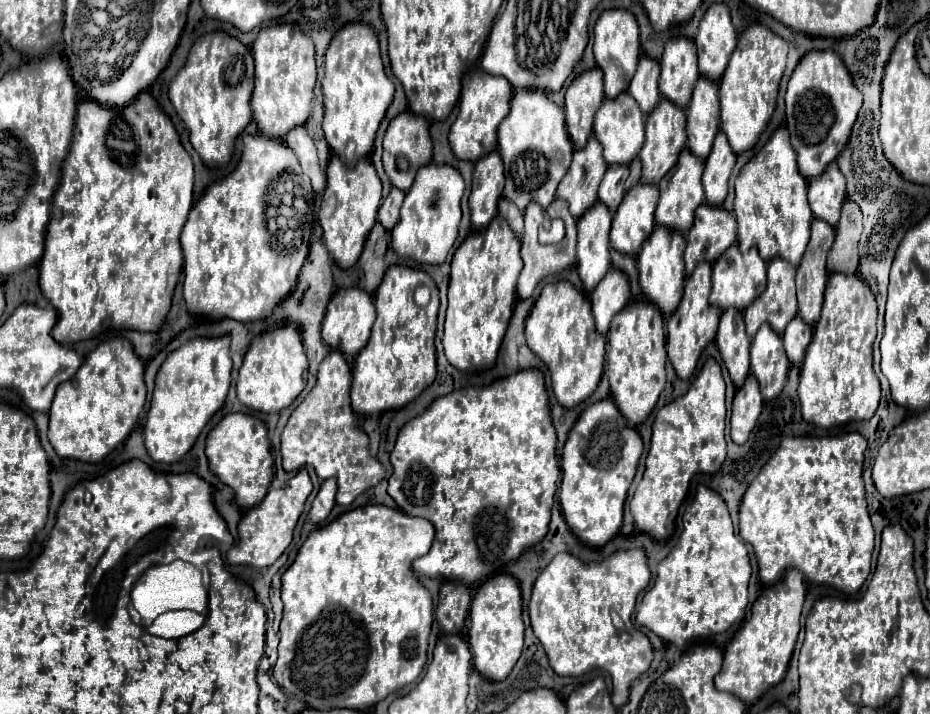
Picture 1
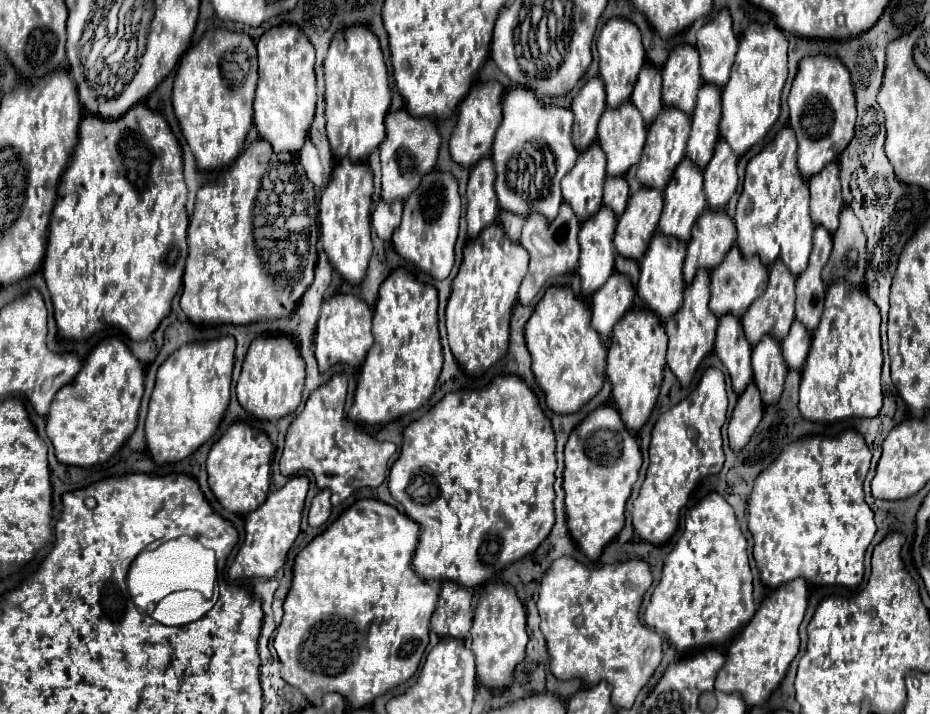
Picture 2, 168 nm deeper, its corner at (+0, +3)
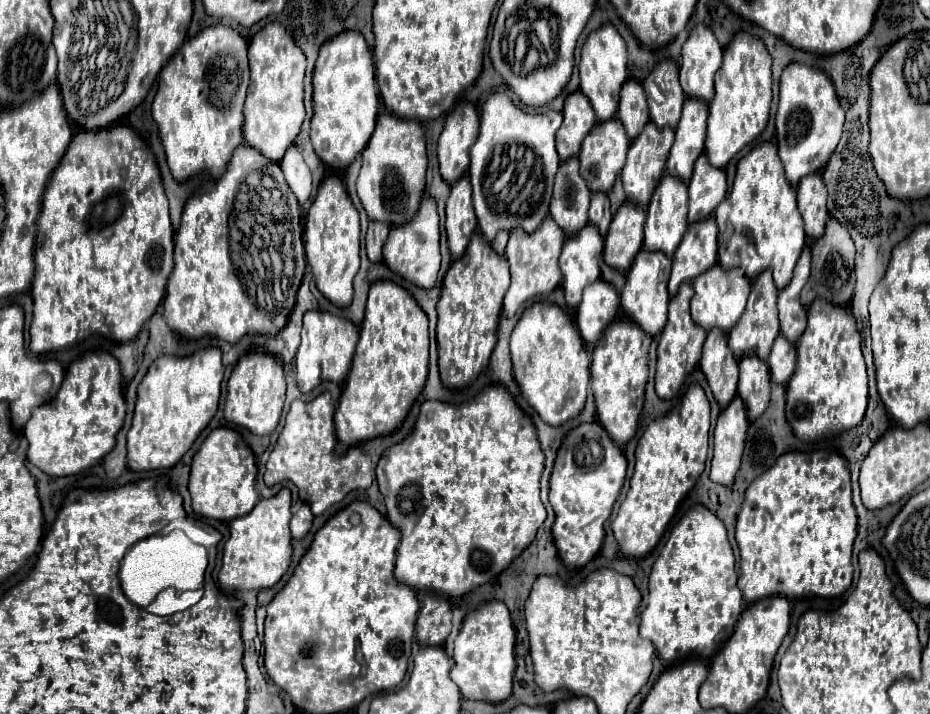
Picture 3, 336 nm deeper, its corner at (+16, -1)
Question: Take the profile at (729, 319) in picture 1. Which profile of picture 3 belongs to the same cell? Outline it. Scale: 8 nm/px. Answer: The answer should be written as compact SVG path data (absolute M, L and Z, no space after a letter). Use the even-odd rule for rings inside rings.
M708 331L700 367L708 379L708 385L720 403L720 407L728 407L728 403L736 397L738 383L738 361L728 349L724 331Z

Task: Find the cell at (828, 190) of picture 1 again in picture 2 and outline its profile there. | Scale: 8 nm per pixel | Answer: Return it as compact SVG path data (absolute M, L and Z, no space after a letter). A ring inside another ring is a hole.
M828 163L824 171L816 173L808 181L810 185L810 217L816 225L826 227L830 233L838 227L838 215L844 207L840 193L840 169L836 163Z

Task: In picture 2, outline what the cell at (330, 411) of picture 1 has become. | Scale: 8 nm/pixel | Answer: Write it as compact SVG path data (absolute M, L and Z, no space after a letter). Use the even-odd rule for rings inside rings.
M336 373L324 385L320 385L306 401L306 407L288 427L284 453L280 459L280 473L290 477L302 469L312 471L318 489L328 487L332 491L332 505L342 503L352 491L362 487L378 487L386 479L390 457L396 453L394 443L378 443L368 433L360 431L344 415L344 401L348 389L348 375Z

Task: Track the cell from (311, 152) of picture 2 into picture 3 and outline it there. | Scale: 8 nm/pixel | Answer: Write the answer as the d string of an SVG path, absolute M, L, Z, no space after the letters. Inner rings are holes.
M294 145L286 151L280 167L284 171L286 183L290 185L290 189L294 191L294 195L298 199L298 205L304 207L312 195L312 175L310 175L306 161L300 155L300 151L296 151Z

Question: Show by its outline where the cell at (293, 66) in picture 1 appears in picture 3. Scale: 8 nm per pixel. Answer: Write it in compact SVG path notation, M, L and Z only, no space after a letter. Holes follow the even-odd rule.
M280 23L266 25L248 47L250 87L244 103L244 141L270 161L280 163L284 151L294 143L304 121L304 71L306 59L294 39Z

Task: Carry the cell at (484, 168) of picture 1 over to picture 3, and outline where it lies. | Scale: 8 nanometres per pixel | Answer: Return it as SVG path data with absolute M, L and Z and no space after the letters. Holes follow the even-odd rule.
M468 175L460 177L446 201L446 237L452 259L460 259L468 247L472 233L476 231L476 215L472 207L472 189Z

